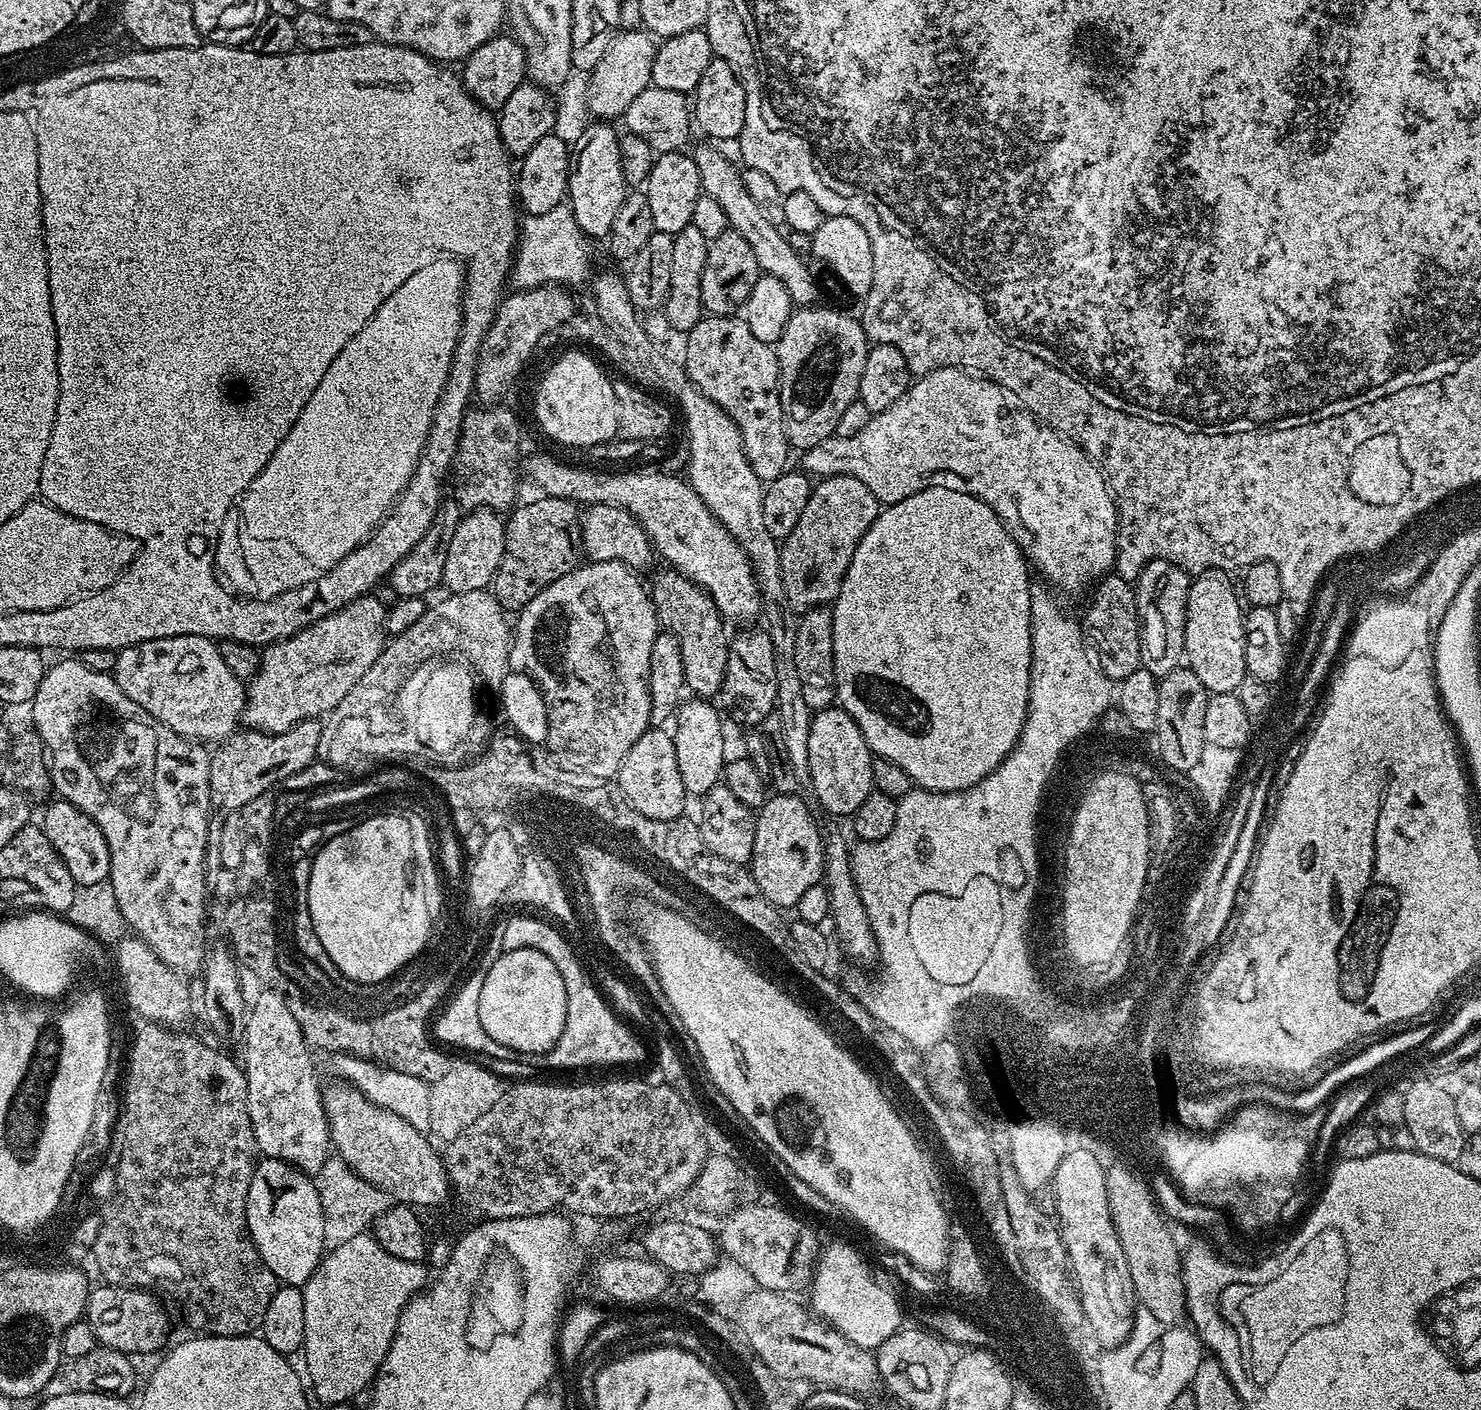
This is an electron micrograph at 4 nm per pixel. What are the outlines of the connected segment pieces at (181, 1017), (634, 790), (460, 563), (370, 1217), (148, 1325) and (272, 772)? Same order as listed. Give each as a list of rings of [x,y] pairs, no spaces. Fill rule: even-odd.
[[[128,934],[128,937],[119,940],[112,948],[112,960],[118,968],[122,978],[126,1000],[129,1006],[149,1023],[163,1024],[174,1030],[183,1027],[183,1024],[192,1012],[192,992],[187,977],[166,966],[158,958],[147,943],[139,937]]]
[[[649,726],[642,738],[626,750],[626,758],[622,758],[622,766],[616,772],[615,783],[619,784],[622,794],[628,799],[628,808],[638,814],[646,814],[646,818],[655,820],[678,820],[685,815],[684,803],[690,800],[686,786],[682,786],[682,773],[678,771],[678,754],[674,754],[672,732],[664,726]]]
[[[474,508],[461,515],[454,538],[450,538],[450,550],[446,550],[443,587],[449,593],[482,591],[491,585],[504,557],[505,523],[505,517],[491,508]]]
[[[330,1154],[314,1176],[319,1201],[323,1208],[323,1242],[327,1251],[337,1249],[370,1225],[394,1205],[390,1192],[384,1191],[361,1179],[346,1161],[337,1154]]]
[[[115,1286],[93,1287],[88,1293],[86,1319],[94,1330],[97,1345],[113,1348],[119,1352],[156,1352],[168,1340],[168,1312],[160,1305],[161,1297],[142,1288],[117,1288]]]
[[[307,720],[298,722],[290,730],[282,734],[266,734],[251,730],[240,730],[228,737],[219,745],[217,752],[213,751],[210,756],[210,798],[211,807],[220,811],[220,814],[240,812],[244,810],[251,800],[259,798],[263,792],[268,792],[272,787],[280,786],[288,775],[298,774],[304,767],[313,764],[320,751],[320,739],[324,724],[320,720]]]

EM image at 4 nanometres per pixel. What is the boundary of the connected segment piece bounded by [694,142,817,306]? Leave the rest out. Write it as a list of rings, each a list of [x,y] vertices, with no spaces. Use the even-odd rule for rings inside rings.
[[[704,142],[704,145],[694,152],[694,159],[700,171],[700,186],[703,195],[714,198],[714,202],[722,206],[728,219],[729,229],[742,234],[742,238],[746,238],[750,250],[754,250],[754,258],[758,258],[761,273],[778,278],[782,286],[786,286],[786,294],[790,294],[793,305],[815,305],[817,303],[816,280],[812,277],[811,270],[804,265],[804,260],[796,253],[795,246],[780,233],[781,229],[778,225],[768,221],[762,215],[762,209],[751,200],[750,194],[746,194],[746,186],[742,186],[741,169],[735,168],[716,148],[719,147]]]

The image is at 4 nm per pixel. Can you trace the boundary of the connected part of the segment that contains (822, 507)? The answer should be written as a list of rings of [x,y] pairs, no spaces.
[[[825,476],[812,489],[810,502],[798,518],[798,526],[780,544],[780,577],[788,606],[796,614],[831,605],[846,578],[846,570],[858,550],[858,542],[870,530],[882,507],[853,476]]]

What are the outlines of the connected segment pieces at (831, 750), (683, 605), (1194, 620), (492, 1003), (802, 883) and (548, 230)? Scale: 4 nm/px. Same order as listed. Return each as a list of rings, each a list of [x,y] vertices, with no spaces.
[[[839,706],[824,708],[813,715],[809,728],[809,774],[812,783],[811,795],[832,816],[851,818],[866,802],[866,798],[874,791],[872,784],[873,754],[866,738],[862,738],[862,730],[858,730],[858,722],[850,718],[850,714]]]
[[[669,568],[662,570],[652,586],[650,584],[657,623],[679,639],[685,687],[699,699],[713,699],[719,695],[728,661],[730,634],[724,628],[725,621],[703,588],[680,572]]]
[[[1211,568],[1205,572],[1199,573],[1189,583],[1188,586],[1188,601],[1186,602],[1186,626],[1184,627],[1184,660],[1186,661],[1187,667],[1192,669],[1194,674],[1198,674],[1198,682],[1202,682],[1202,686],[1207,690],[1208,693],[1213,692],[1235,692],[1236,688],[1242,682],[1242,678],[1248,675],[1246,670],[1246,638],[1244,637],[1244,618],[1246,615],[1245,609],[1240,609],[1242,605],[1241,597],[1238,595],[1238,588],[1232,585],[1233,577],[1229,573],[1222,571],[1221,568]]]
[[[529,948],[501,951],[499,955],[484,972],[478,1005],[482,1030],[486,1030],[486,1034],[490,1034],[494,1042],[506,1046],[514,1054],[541,1055],[549,1052],[566,1026],[566,986],[562,986],[562,974],[558,974],[558,966],[554,966],[554,962],[546,958],[546,954],[538,954],[538,950]]]
[[[772,794],[759,805],[755,813],[756,829],[754,830],[754,850],[750,861],[750,871],[754,882],[758,882],[758,890],[771,904],[781,910],[795,909],[798,898],[802,898],[805,890],[810,886],[821,883],[824,875],[824,844],[825,837],[820,834],[820,828],[808,809],[804,800],[799,800],[796,794]]]
[[[566,202],[554,206],[554,210],[546,210],[546,214],[525,215],[518,224],[516,254],[510,273],[511,287],[523,290],[545,286],[587,285],[593,275],[592,252],[588,244],[589,237],[585,236],[578,222],[574,222],[572,208]]]

